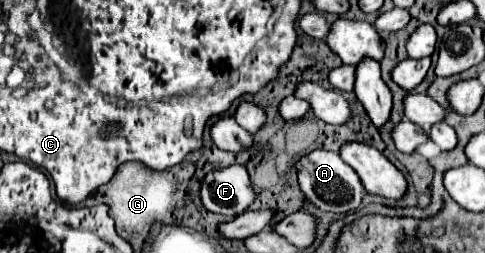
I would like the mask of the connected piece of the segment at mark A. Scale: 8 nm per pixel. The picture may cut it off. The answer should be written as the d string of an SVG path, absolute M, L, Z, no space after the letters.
M312 150L300 162L296 162L296 172L298 172L298 184L304 196L316 204L318 208L326 212L336 212L336 214L346 214L346 212L356 212L362 204L362 182L358 174L340 158L338 152L328 152L328 150Z

